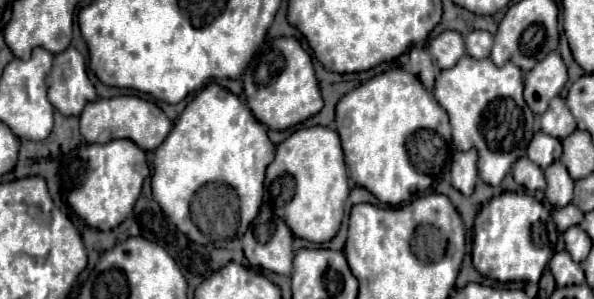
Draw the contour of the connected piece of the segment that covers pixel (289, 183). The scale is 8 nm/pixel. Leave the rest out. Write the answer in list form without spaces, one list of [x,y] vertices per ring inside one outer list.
[[[330,127],[294,131],[276,147],[276,159],[266,169],[266,185],[274,213],[284,217],[296,237],[312,243],[330,241],[342,223],[344,203],[350,193],[340,137]]]

